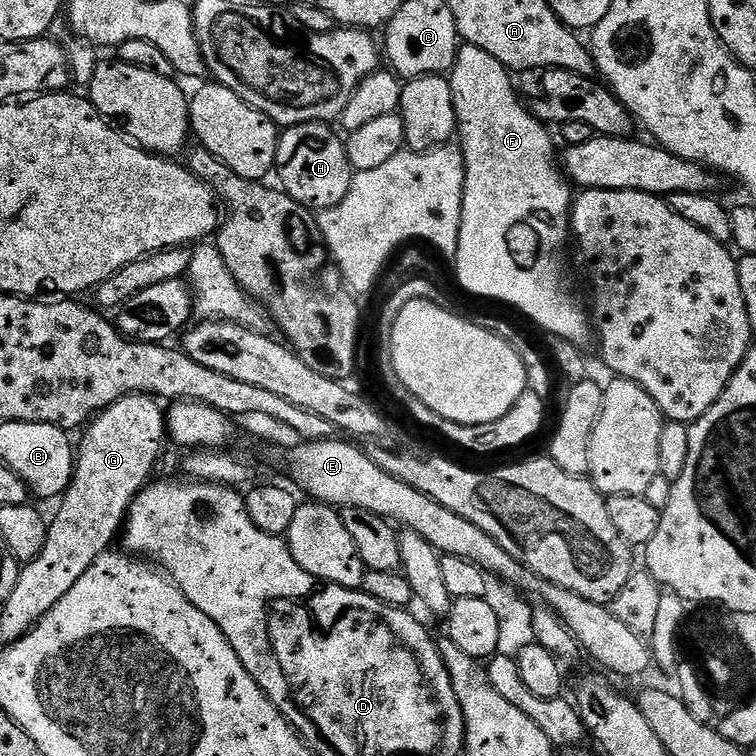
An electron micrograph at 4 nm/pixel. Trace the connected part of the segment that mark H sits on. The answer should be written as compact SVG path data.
M315 120L293 124L280 132L274 169L275 175L280 175L279 187L290 198L313 210L336 208L338 202L342 202L342 198L350 194L354 170L350 166L348 149L341 133L332 127L331 123Z

